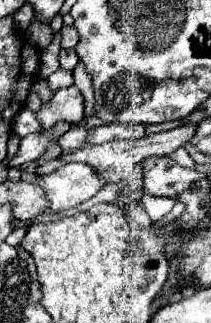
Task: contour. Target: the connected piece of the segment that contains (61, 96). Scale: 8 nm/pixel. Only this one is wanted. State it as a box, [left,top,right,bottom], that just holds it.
[36,85,84,129]

